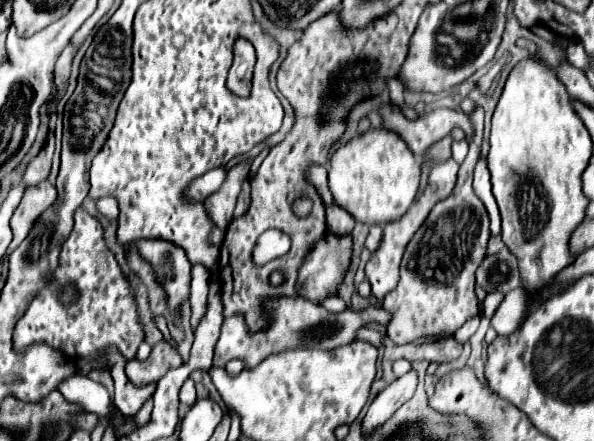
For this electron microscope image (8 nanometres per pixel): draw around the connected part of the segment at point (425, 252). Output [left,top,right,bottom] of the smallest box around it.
[382,105,490,343]

